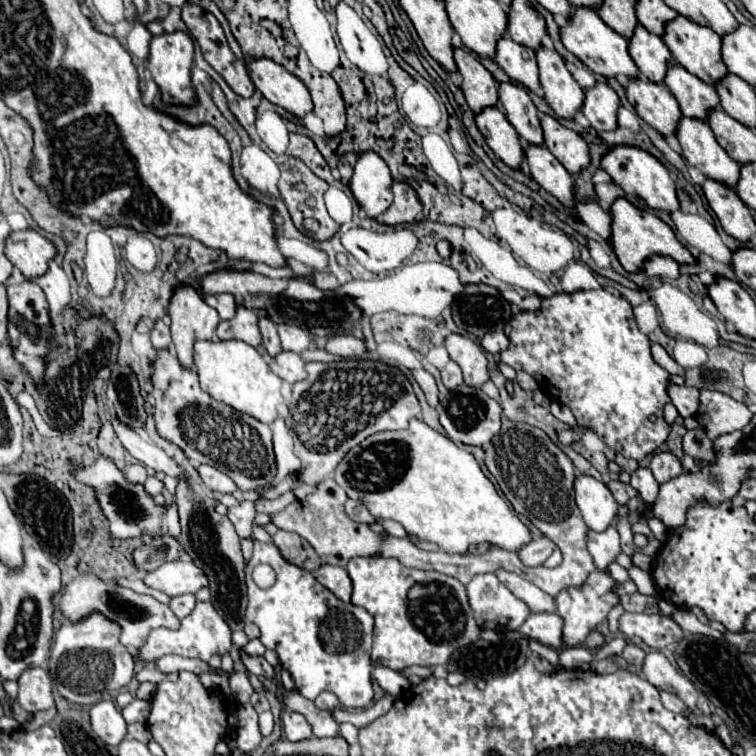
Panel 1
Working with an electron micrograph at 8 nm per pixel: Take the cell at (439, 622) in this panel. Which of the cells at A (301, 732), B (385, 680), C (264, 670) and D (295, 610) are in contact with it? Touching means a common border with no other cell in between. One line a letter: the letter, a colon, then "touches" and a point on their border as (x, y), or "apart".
A: apart
B: touches (386, 666)
C: apart
D: touches (372, 628)

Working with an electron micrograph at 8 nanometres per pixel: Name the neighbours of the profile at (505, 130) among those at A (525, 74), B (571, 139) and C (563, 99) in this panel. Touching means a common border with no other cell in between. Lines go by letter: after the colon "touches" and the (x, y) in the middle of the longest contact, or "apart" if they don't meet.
A: apart
B: apart
C: apart

